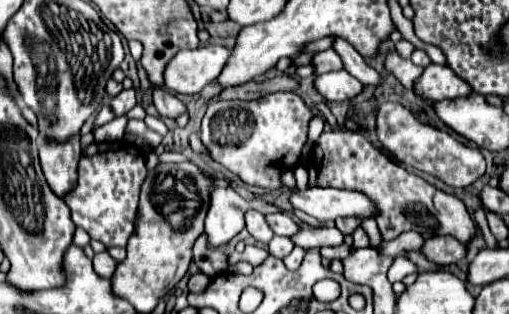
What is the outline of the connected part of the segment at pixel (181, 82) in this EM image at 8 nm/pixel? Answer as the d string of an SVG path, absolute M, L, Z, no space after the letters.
M221 45L179 51L165 69L165 87L185 95L199 93L207 83L219 77L229 55L231 51Z

